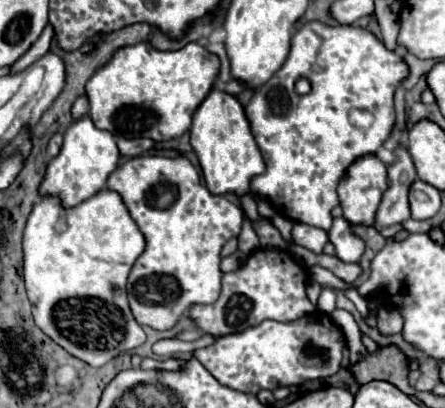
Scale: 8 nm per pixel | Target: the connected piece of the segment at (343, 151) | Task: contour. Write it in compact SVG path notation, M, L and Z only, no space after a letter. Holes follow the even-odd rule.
M313 21L295 31L285 63L255 91L245 107L267 165L265 173L251 179L253 195L269 201L279 215L291 221L329 231L331 209L339 205L339 179L355 159L375 153L389 137L395 125L393 93L405 75L403 57L387 51L365 29L351 25L327 27ZM299 79L309 79L309 93L299 95L295 91ZM351 109L373 113L373 125L367 129L353 127L349 123Z

